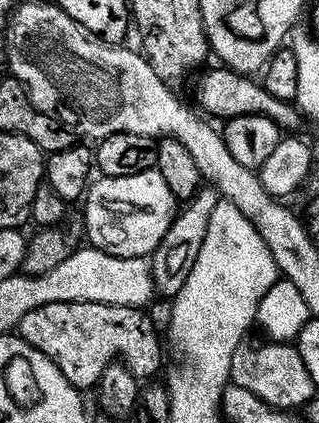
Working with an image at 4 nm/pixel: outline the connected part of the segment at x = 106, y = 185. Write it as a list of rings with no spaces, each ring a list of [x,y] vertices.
[[[154,168],[133,176],[96,177],[86,191],[83,204],[83,222],[89,229],[119,230],[114,249],[122,258],[142,258],[154,254],[177,210],[177,199],[169,192],[169,184],[161,180],[161,172]]]

